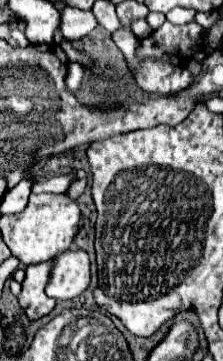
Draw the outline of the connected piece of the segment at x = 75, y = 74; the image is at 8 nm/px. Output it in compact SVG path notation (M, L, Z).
M72 62L72 64L68 66L68 76L66 76L66 86L68 86L68 90L70 90L70 92L74 92L74 90L80 86L82 76L84 76L82 66L80 66L80 64L76 64L76 62Z

